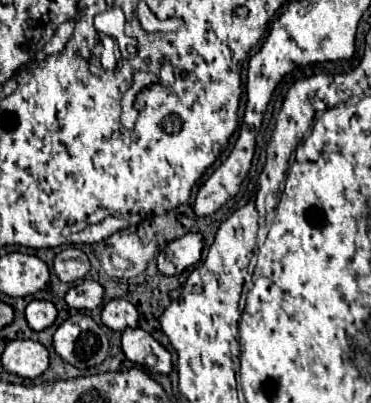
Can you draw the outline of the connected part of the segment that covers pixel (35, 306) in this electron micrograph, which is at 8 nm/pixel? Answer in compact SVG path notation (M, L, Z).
M31 300L25 308L25 318L27 318L27 324L33 328L33 330L45 330L49 328L55 318L57 318L57 310L51 302L47 300Z

